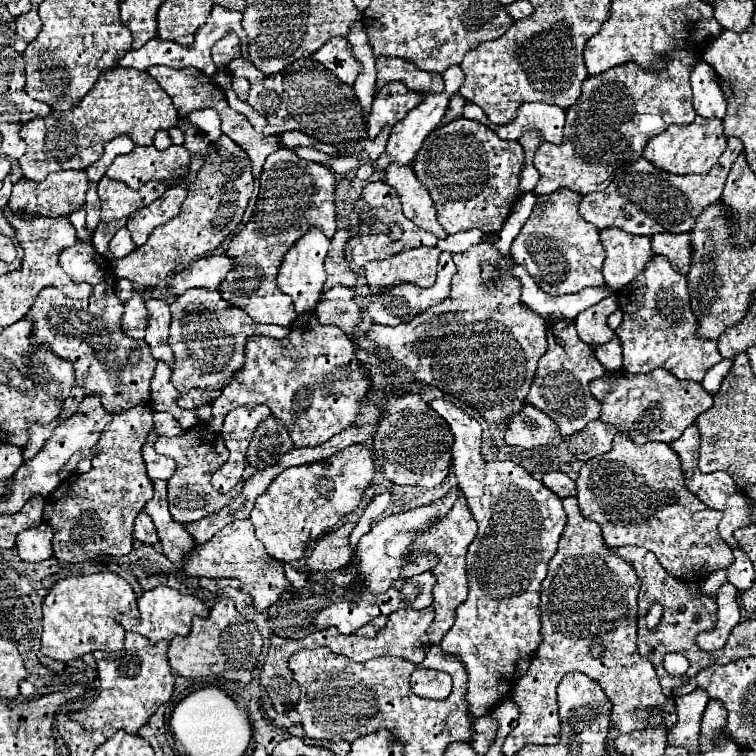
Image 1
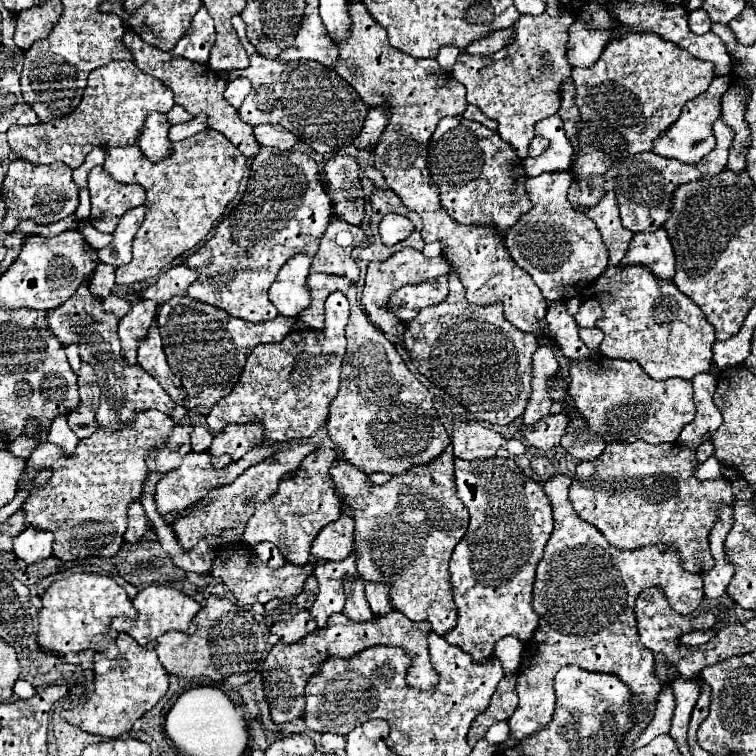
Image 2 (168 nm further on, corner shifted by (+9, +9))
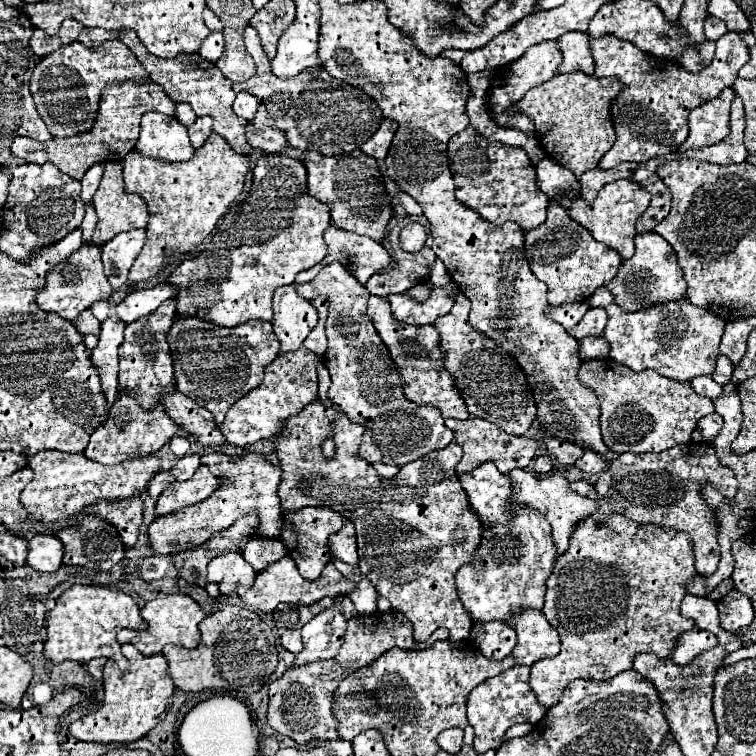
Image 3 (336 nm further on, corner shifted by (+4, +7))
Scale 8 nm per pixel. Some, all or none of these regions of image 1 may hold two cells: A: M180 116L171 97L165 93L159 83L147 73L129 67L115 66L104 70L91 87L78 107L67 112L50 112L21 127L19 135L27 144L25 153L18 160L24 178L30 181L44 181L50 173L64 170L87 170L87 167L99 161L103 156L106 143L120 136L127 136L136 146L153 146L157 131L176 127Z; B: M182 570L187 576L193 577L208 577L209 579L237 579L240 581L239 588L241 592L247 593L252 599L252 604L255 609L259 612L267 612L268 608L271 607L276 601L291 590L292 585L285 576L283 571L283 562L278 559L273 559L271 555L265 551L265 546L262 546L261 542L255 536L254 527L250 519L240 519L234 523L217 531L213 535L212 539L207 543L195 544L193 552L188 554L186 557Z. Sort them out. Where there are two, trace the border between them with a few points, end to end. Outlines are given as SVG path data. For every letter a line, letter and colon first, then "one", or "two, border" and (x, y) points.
A: one
B: one

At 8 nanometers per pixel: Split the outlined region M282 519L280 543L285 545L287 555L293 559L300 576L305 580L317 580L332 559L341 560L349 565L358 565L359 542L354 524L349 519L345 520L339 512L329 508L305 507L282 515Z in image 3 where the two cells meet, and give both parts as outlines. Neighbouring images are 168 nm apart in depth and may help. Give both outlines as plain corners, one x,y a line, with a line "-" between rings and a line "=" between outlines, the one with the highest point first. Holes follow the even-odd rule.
305,507
301,510
282,515
283,529
280,543
285,545
287,555
297,565
300,576
305,580
317,580
329,561
332,561
329,538
339,532
344,525
344,516
329,508
=
346,519
344,525
329,538
332,559
338,559
345,564
358,565
358,547
359,542
353,522

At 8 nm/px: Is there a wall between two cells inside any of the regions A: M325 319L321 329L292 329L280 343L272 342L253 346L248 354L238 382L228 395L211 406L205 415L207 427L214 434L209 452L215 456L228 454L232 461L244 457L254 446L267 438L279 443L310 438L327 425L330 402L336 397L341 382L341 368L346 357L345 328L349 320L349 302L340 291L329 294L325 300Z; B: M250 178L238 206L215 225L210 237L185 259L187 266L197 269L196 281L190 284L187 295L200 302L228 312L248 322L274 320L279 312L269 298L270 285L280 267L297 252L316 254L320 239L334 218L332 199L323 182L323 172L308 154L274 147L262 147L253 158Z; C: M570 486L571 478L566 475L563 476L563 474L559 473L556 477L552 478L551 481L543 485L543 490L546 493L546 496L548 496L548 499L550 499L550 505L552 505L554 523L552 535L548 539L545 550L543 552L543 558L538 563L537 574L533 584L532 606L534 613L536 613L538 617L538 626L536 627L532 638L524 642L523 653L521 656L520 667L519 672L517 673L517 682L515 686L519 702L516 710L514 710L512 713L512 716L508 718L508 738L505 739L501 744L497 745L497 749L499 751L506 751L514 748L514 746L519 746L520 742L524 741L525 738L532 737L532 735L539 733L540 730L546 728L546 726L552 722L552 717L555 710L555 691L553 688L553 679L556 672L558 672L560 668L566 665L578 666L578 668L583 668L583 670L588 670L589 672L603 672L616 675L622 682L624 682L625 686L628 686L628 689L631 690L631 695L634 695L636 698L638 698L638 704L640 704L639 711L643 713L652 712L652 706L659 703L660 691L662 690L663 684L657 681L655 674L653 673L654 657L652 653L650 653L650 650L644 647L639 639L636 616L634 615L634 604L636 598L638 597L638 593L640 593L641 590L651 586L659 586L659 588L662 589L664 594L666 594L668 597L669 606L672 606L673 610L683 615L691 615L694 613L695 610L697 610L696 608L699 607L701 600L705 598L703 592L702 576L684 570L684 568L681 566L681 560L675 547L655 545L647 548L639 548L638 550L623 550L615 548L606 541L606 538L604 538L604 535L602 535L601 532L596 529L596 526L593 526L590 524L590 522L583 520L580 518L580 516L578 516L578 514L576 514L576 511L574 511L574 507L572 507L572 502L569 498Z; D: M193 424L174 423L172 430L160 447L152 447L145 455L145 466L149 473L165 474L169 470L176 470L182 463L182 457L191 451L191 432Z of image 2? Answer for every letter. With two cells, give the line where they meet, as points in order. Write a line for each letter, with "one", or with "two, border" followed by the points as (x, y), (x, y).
A: two, border (215, 435), (228, 423), (244, 423), (252, 419), (259, 419), (263, 423), (265, 437)
B: one
C: one
D: one

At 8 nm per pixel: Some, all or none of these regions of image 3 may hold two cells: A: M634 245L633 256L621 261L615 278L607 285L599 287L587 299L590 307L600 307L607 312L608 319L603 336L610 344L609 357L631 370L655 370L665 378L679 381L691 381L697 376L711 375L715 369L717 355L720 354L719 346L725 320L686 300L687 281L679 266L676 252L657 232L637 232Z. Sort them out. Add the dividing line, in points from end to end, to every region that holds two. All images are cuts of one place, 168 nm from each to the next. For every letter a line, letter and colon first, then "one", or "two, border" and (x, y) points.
A: two, border (605, 285), (612, 300), (622, 311), (632, 312), (657, 303), (685, 300)

